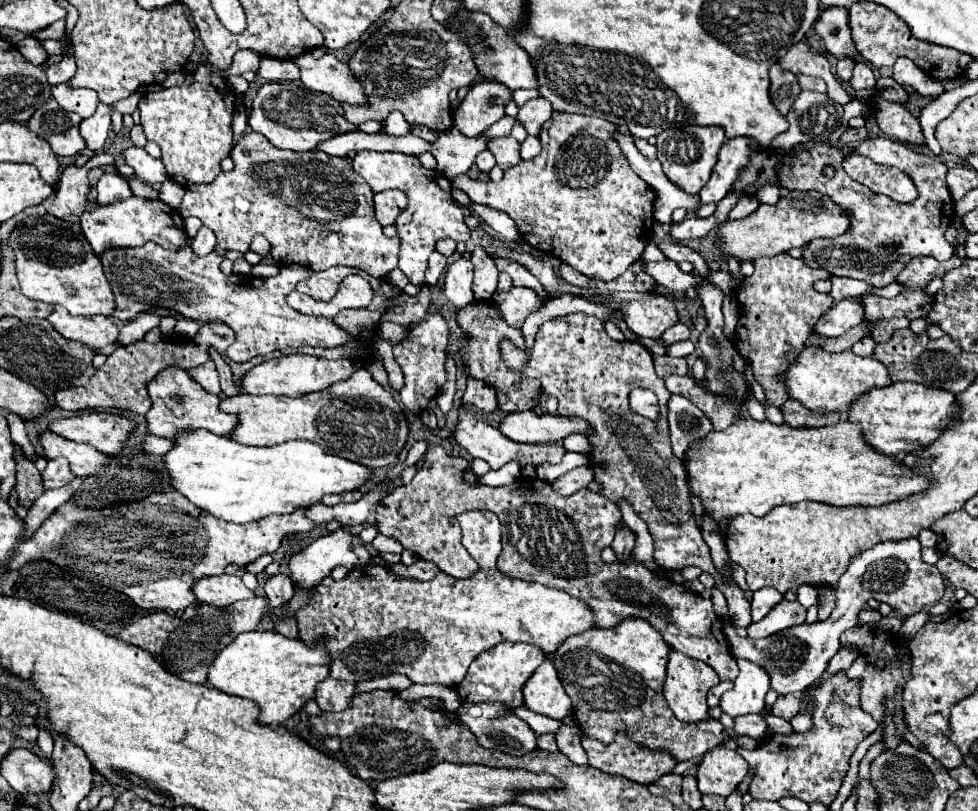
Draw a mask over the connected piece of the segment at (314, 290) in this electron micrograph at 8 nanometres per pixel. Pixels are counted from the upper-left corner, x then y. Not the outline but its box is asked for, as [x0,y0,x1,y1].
[299,267,359,301]

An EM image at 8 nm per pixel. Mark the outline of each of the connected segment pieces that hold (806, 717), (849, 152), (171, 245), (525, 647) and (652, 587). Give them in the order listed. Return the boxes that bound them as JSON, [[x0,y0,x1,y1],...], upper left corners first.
[[791,699,813,733],[839,147,917,203],[81,197,185,257],[459,643,545,709],[375,445,739,681]]

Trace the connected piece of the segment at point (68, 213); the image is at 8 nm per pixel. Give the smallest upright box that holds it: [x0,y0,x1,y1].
[33,152,115,223]

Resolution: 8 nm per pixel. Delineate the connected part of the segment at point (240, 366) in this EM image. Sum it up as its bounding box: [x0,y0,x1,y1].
[227,357,263,385]

